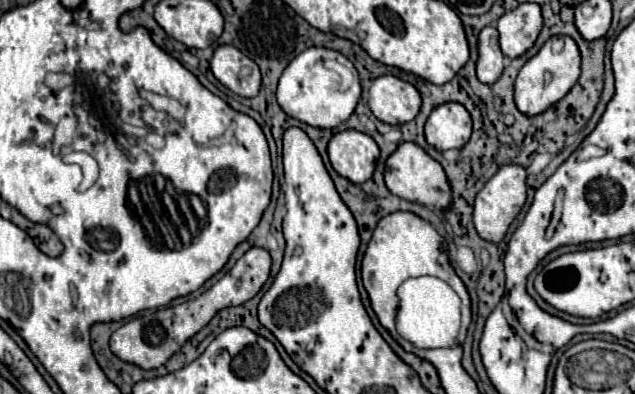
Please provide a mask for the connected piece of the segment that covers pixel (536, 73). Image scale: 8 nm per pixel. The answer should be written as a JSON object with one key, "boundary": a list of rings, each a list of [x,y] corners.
{"boundary":[[[550,37],[542,49],[524,63],[514,81],[514,103],[526,117],[536,117],[558,103],[580,77],[580,51],[570,37]]]}

